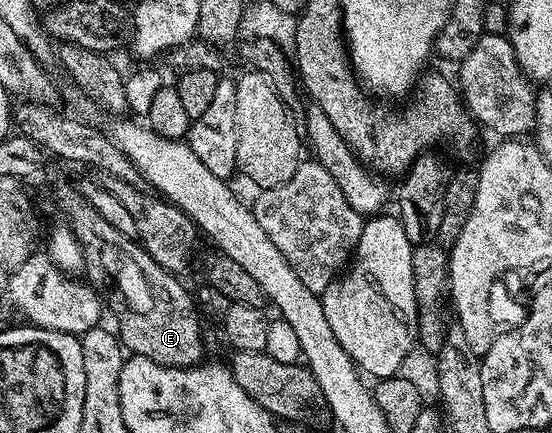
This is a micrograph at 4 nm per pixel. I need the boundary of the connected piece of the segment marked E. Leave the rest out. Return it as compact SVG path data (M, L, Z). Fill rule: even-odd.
M61 184L55 191L57 199L65 213L68 228L82 247L84 274L86 280L93 285L110 280L117 291L117 300L111 307L117 317L117 336L124 348L134 356L141 356L161 362L163 365L191 368L200 364L203 357L203 343L201 341L201 315L194 301L192 290L187 289L176 274L165 270L150 253L144 250L138 240L120 233L97 213L97 209L87 202L85 197L73 185Z

